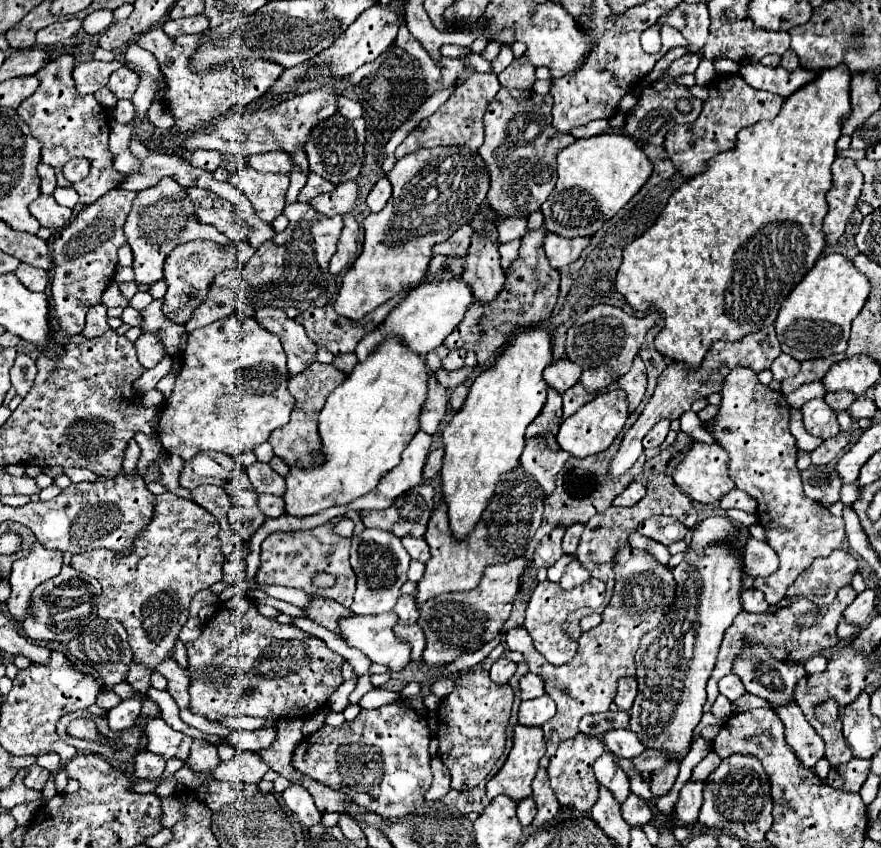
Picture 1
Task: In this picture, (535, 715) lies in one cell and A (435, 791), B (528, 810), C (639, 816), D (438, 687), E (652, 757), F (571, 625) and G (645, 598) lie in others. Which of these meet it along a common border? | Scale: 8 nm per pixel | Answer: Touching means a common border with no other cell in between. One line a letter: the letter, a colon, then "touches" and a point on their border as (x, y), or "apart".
A: apart
B: apart
C: apart
D: apart
E: apart
F: apart
G: touches (555, 705)

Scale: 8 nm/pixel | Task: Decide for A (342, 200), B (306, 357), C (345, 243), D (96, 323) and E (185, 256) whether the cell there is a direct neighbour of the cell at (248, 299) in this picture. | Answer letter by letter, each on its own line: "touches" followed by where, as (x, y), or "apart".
A: touches (322, 213)
B: touches (267, 306)
C: touches (336, 247)
D: apart
E: touches (210, 289)

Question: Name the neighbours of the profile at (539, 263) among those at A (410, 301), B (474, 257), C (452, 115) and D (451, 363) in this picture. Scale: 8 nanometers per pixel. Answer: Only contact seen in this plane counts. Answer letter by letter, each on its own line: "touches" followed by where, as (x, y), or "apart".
A: touches (459, 322)
B: touches (496, 295)
C: apart
D: touches (459, 348)

